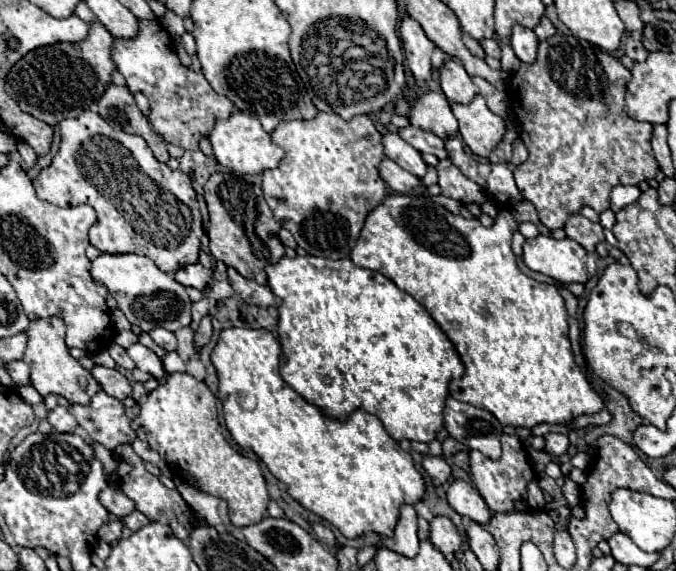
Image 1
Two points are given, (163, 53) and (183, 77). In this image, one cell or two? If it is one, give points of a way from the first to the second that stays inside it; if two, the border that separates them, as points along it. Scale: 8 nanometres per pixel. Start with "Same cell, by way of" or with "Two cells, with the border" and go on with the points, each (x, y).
Same cell, by way of (169, 69)

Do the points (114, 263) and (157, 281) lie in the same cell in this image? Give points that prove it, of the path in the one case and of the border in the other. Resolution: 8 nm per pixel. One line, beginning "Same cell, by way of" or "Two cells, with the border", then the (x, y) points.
Same cell, by way of (136, 273)

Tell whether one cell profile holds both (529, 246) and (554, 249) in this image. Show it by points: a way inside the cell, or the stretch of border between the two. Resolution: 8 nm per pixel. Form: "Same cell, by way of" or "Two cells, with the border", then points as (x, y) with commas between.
Same cell, by way of (539, 253)

